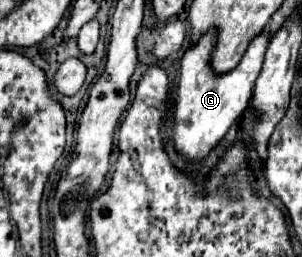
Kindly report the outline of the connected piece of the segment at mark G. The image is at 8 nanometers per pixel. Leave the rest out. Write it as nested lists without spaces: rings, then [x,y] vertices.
[[[209,32],[205,34],[197,46],[191,46],[183,54],[181,62],[181,78],[177,84],[175,94],[175,128],[173,128],[173,146],[175,150],[193,164],[201,164],[209,152],[223,140],[231,124],[245,112],[249,106],[249,98],[255,86],[255,80],[261,72],[265,50],[269,36],[259,34],[247,48],[245,56],[237,64],[235,70],[227,74],[213,74],[209,68],[209,52],[213,50],[215,36]]]

